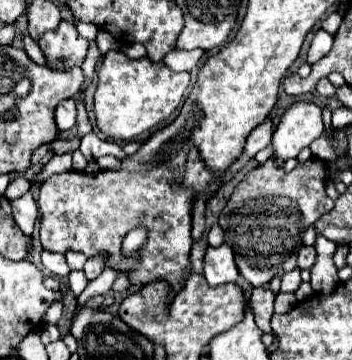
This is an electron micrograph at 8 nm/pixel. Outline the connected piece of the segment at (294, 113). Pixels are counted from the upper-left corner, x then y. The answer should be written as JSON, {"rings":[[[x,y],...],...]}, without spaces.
{"rings":[[[312,101],[292,103],[272,135],[274,155],[278,163],[296,157],[304,147],[308,147],[314,139],[318,139],[324,131],[324,123],[320,117],[320,107]]]}

